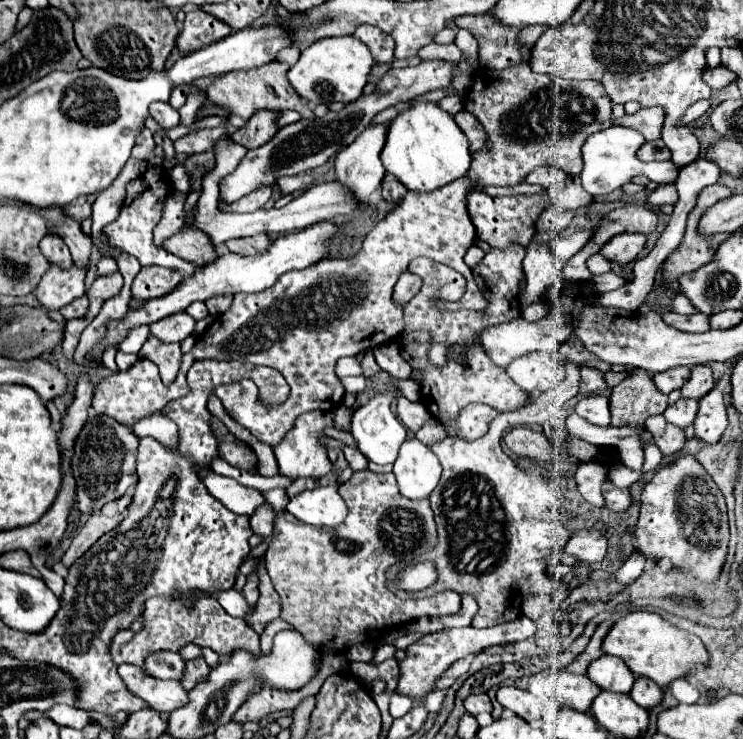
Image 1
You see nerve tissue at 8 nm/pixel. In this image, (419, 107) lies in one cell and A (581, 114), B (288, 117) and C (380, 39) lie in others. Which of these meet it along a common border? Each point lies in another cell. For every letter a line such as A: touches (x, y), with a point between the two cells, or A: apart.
A: touches (469, 165)
B: apart
C: apart

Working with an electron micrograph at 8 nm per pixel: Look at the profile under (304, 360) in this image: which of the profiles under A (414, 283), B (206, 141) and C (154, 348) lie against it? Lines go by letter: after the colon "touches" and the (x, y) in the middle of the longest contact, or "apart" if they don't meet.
A: touches (393, 289)
B: apart
C: touches (159, 371)

